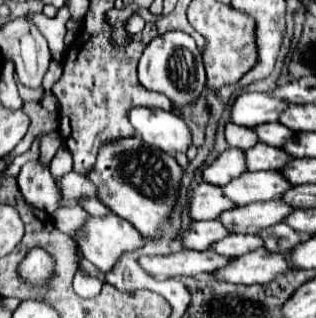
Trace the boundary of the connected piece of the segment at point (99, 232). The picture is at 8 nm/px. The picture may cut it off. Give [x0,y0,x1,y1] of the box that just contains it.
[74,213,144,273]

